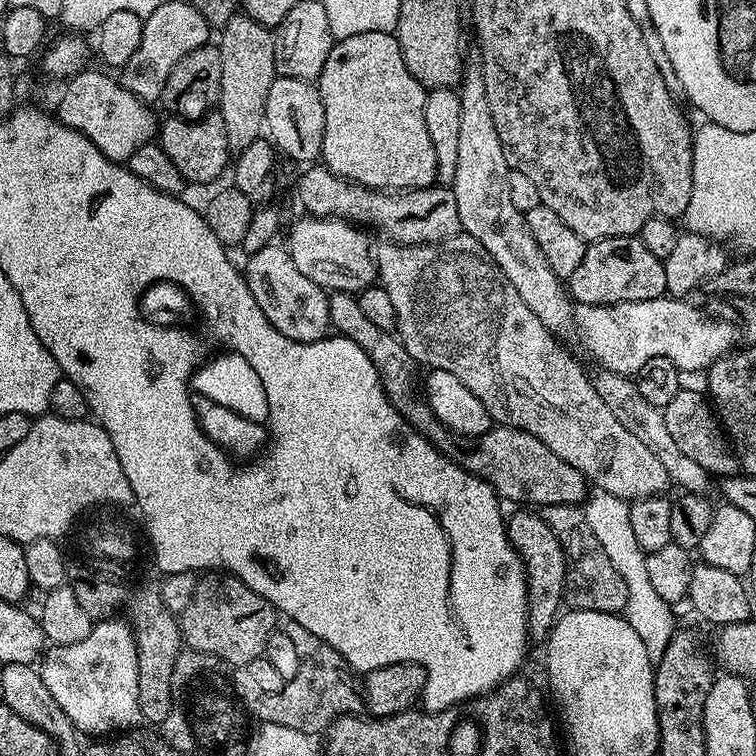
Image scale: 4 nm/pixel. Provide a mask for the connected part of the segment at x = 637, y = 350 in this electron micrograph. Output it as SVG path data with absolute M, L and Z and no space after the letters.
M667 295L659 296L653 300L647 300L646 302L622 302L621 304L579 304L577 303L574 308L574 328L576 324L576 332L580 335L580 344L593 356L594 359L600 363L599 367L605 372L617 372L623 376L635 377L636 372L642 369L642 366L646 364L652 358L668 358L670 362L674 364L681 373L687 374L687 372L700 372L703 373L710 367L715 360L719 360L720 357L729 355L733 351L734 345L732 345L732 328L724 320L715 320L712 316L707 316L704 312L699 312L694 305L688 304L687 299L684 298L669 298Z

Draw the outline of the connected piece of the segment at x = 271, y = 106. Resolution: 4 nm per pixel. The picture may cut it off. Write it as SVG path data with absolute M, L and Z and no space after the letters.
M277 75L276 81L270 86L270 94L266 94L264 127L281 157L308 160L304 162L315 161L312 159L320 156L326 130L326 114L319 87L307 80Z

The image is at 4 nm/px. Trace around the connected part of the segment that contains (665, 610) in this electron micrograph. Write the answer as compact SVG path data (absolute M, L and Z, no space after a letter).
M599 490L593 491L587 497L583 505L586 518L590 522L590 530L594 530L594 538L598 538L598 543L602 550L610 558L610 563L618 574L622 574L622 582L626 582L626 606L623 610L624 619L634 626L634 631L638 633L638 638L646 646L646 654L654 662L662 658L668 643L678 631L676 616L673 605L668 604L657 592L650 582L650 577L646 570L646 553L642 546L638 546L638 537L634 534L634 529L630 527L629 501L619 500L614 494L606 494Z

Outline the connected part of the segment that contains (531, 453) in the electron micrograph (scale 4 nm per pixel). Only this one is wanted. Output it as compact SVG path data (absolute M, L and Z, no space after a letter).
M332 292L329 295L328 323L339 335L347 336L358 346L362 346L362 350L378 370L378 378L382 382L382 390L386 394L390 406L394 406L394 410L398 410L400 418L405 420L418 434L422 434L422 438L429 440L439 452L443 452L449 458L455 457L457 455L455 452L459 448L472 444L469 446L464 460L462 459L463 467L475 476L482 477L496 491L497 496L505 501L513 500L516 506L543 506L545 504L575 504L580 506L585 503L590 492L589 481L585 480L583 474L574 466L570 466L570 462L562 462L562 458L558 458L558 454L554 454L554 450L550 450L550 446L542 446L542 442L538 442L538 438L534 438L534 434L526 434L520 428L494 426L486 434L475 437L470 443L469 437L458 436L446 426L442 426L442 422L438 422L438 418L430 410L425 393L422 391L421 381L420 384L416 381L416 371L418 371L416 359L400 343L399 335L382 330L382 326L374 326L374 322L370 322L370 318L366 318L359 299L353 293Z

